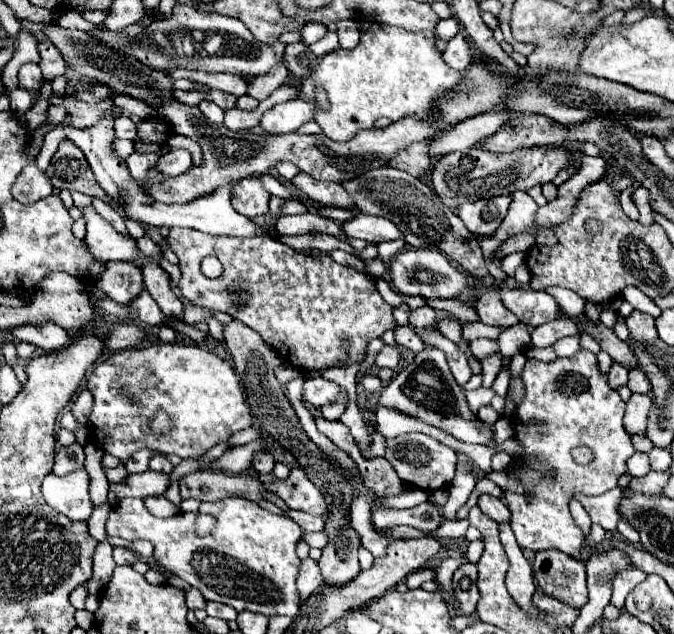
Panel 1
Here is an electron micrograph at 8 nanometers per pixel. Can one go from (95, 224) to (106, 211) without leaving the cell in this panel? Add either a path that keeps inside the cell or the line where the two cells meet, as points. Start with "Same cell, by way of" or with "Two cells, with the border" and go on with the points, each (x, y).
Two cells, with the border (92, 205), (94, 207), (94, 210), (96, 210), (96, 212), (100, 214), (102, 218), (104, 218), (104, 220), (107, 220), (118, 232), (128, 235)

